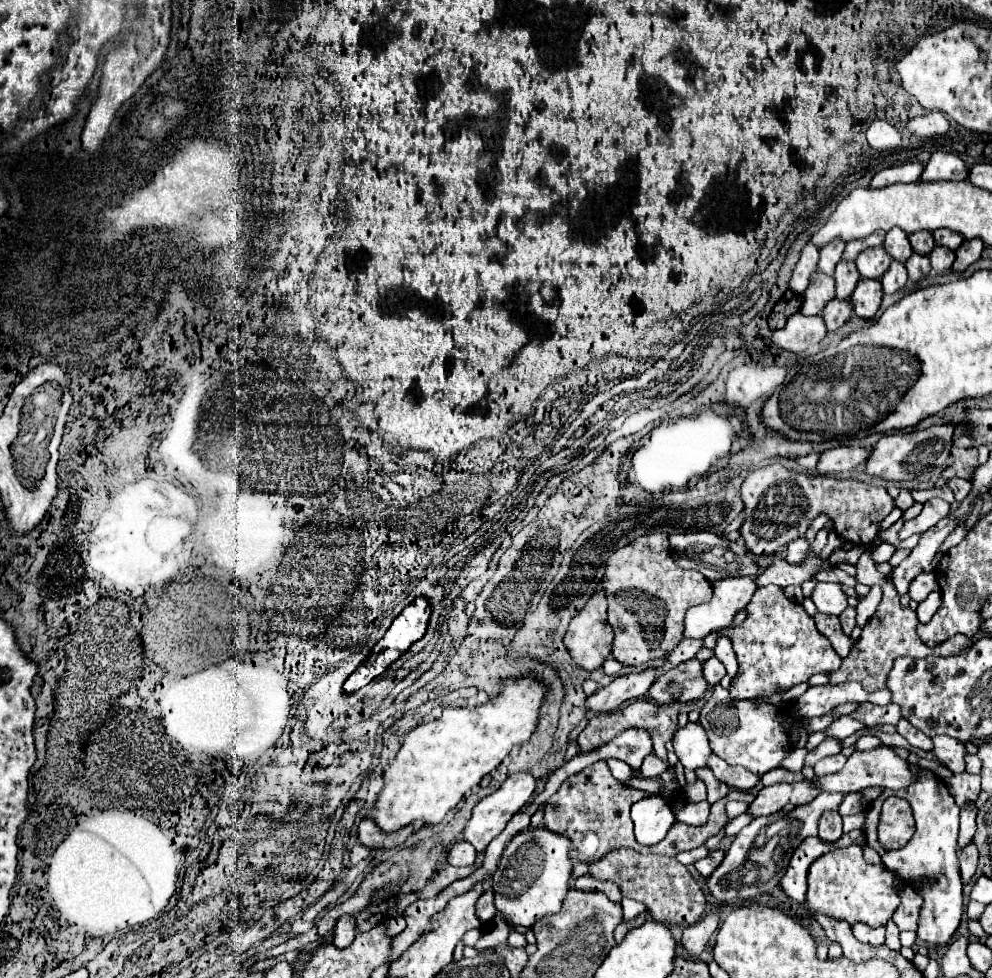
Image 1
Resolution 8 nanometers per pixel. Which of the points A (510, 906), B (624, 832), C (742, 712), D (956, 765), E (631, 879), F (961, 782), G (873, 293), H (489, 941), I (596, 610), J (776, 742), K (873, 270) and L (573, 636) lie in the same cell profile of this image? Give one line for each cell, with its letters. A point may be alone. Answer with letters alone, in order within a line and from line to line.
A
B
C J
D
E
F
G
H
I L
K

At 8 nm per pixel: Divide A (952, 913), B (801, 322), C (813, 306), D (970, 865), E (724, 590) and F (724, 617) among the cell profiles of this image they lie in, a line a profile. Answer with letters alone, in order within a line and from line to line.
A
B
C
D
E F

